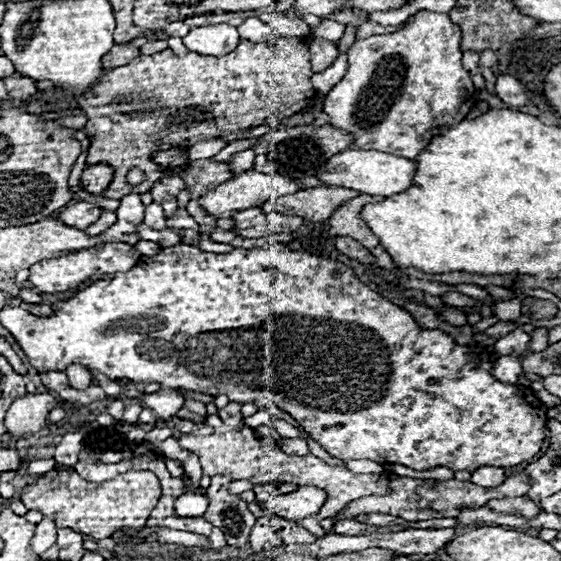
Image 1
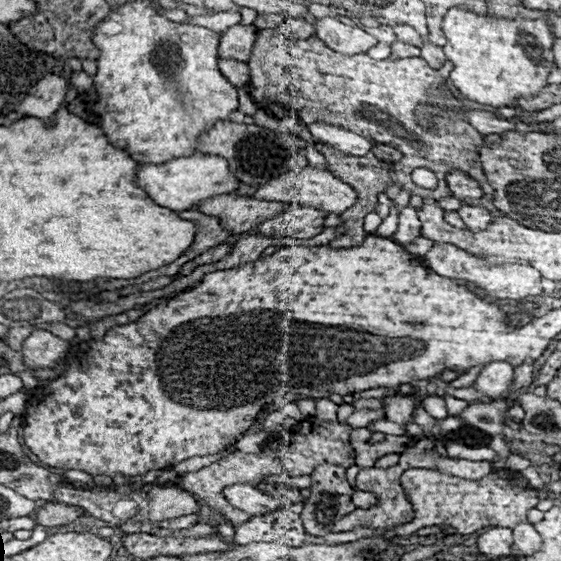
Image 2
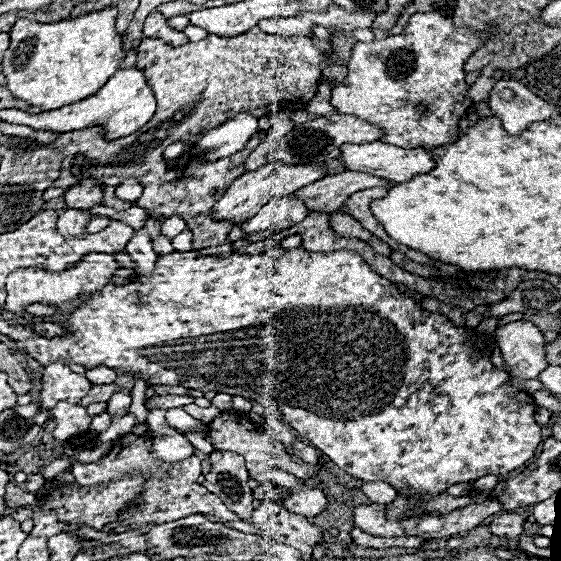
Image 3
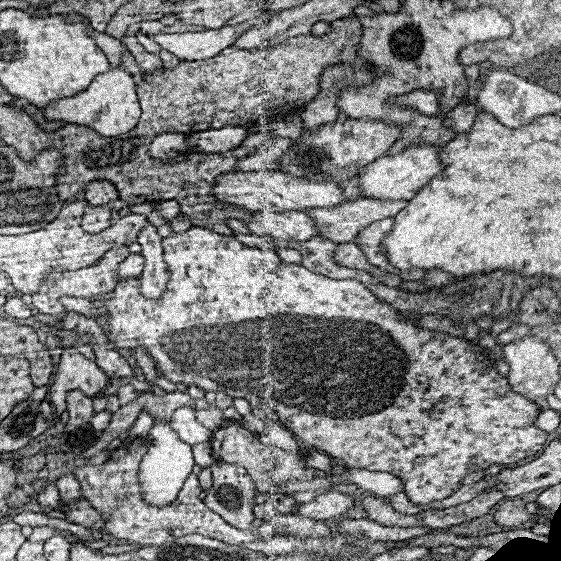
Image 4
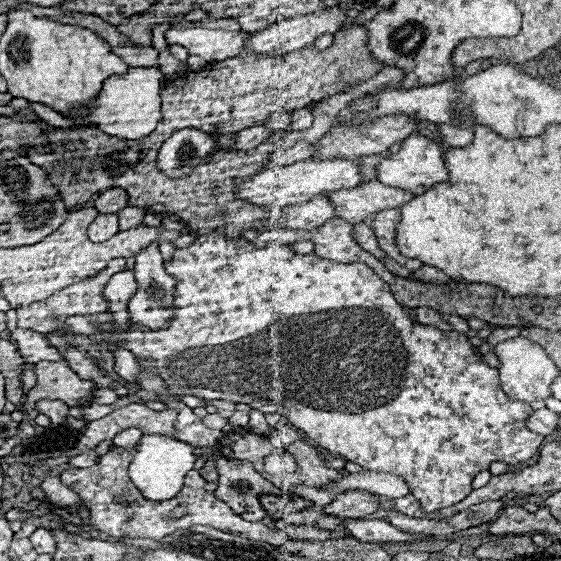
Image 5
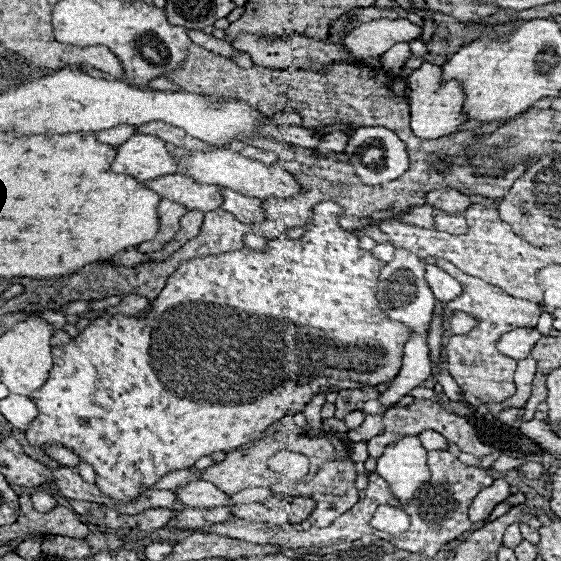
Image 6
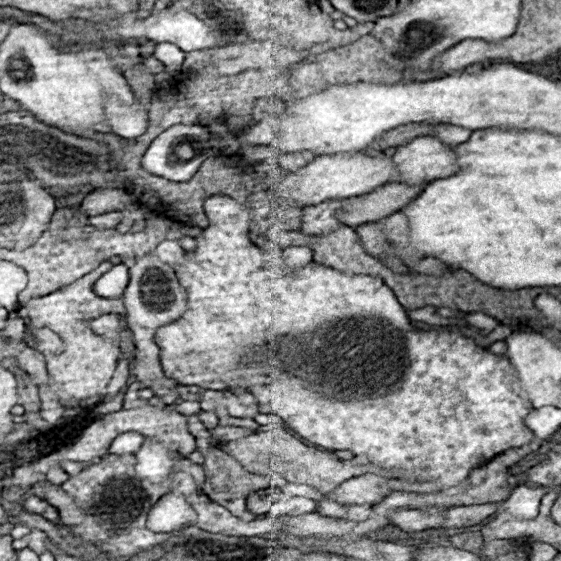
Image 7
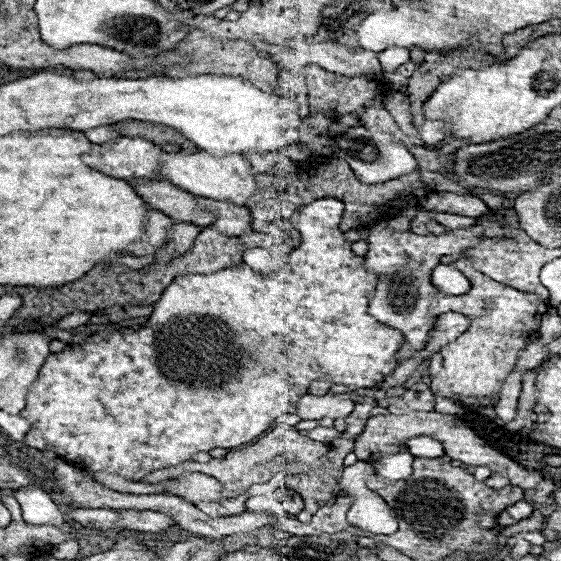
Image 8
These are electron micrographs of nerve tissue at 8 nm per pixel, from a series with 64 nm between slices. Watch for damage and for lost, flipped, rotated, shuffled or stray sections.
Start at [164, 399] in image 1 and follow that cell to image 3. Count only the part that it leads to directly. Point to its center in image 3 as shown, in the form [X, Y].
[167, 445]

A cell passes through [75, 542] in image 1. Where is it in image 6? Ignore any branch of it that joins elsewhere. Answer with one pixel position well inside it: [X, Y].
[511, 538]

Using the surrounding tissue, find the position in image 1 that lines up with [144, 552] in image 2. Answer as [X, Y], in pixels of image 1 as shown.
[418, 549]

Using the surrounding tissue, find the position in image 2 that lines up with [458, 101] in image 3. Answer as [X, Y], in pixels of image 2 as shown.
[103, 96]

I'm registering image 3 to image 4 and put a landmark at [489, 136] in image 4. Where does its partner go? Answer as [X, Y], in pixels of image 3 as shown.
[492, 146]

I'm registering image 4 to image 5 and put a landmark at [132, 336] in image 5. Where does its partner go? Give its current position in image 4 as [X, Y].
[141, 318]

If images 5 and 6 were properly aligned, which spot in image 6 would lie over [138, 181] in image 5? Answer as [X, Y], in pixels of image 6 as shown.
[420, 180]

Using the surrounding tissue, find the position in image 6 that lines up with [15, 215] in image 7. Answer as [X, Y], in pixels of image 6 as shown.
[538, 216]

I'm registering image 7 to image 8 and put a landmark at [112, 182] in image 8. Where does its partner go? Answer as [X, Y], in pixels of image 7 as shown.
[445, 182]

